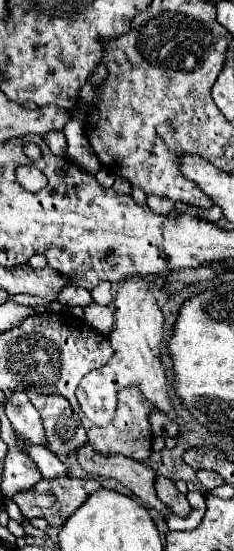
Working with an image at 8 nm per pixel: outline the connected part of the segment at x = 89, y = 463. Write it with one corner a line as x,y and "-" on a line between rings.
89,443
77,451
77,459
87,473
117,479
127,489
131,489
145,505
153,507
163,519
171,517
169,507
165,507
165,503
161,503
161,499
155,493
157,473
153,469
149,469
147,465
143,465
135,459
129,459
125,455
103,457
103,455
95,453

